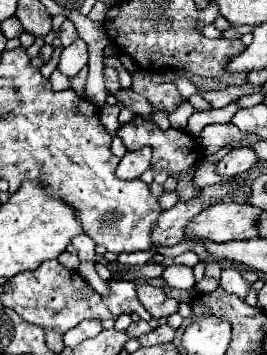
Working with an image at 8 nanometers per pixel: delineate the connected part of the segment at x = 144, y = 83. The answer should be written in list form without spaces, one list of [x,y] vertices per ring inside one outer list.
[[[138,71],[132,73],[132,79],[134,79],[132,89],[134,89],[136,93],[142,93],[142,95],[150,101],[150,105],[154,105],[154,109],[172,113],[172,111],[182,103],[182,99],[184,99],[172,83],[154,85],[154,83],[150,81],[150,75],[140,75]]]

